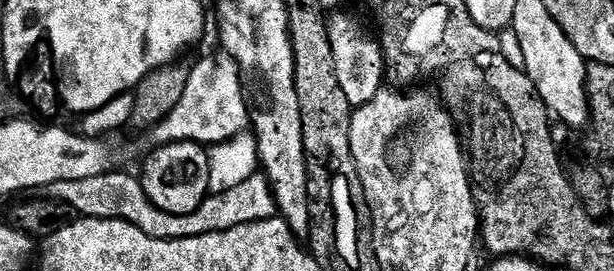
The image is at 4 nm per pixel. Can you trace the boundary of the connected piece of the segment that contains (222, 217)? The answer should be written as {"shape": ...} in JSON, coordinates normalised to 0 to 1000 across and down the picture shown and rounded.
{"shape":[[[197,631],[169,635],[155,657],[90,672],[77,697],[78,734],[98,738],[121,786],[138,804],[213,819],[213,834],[226,834],[233,863],[246,863],[246,878],[261,886],[290,886],[292,878],[318,878],[331,863],[350,863],[363,849],[376,849],[383,834],[446,808],[451,782],[451,738],[445,723],[445,690],[438,683],[438,653],[430,642],[402,657],[402,672],[389,672],[389,686],[376,686],[376,701],[363,701],[336,723],[324,775],[311,775],[311,790],[272,790],[272,775],[259,775],[252,745],[239,731],[236,694],[221,646],[208,649],[207,638]]]}

